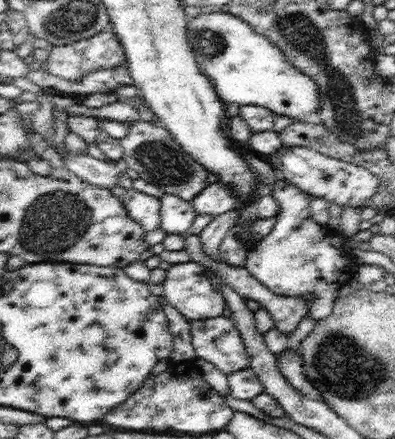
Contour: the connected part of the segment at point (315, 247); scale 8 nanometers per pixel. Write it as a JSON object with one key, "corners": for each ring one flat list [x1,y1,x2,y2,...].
{"corners":[[289,179,277,180,273,194,280,200,281,212,276,217,276,226,272,233,263,238,256,249,248,256,246,267,250,272,265,283,273,292,283,296,310,296,310,311,308,316,313,320,323,320,336,310,336,302,340,290,353,279,358,279,360,265,358,259,349,249,350,238,343,232,334,233,326,225,316,219,312,209,311,193,299,188]]}

